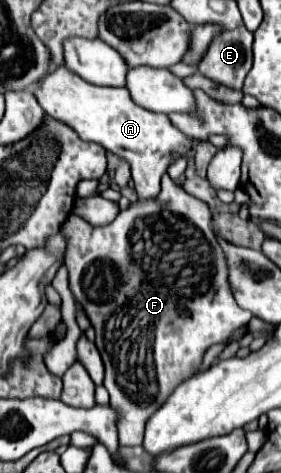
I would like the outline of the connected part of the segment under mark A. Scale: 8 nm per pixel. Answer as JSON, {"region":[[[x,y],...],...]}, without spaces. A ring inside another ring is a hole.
{"region":[[[65,66],[49,72],[43,82],[39,84],[39,88],[33,92],[41,104],[41,108],[65,122],[67,126],[71,126],[83,140],[87,142],[97,142],[101,144],[105,150],[113,152],[119,158],[125,158],[131,166],[131,174],[133,174],[133,182],[135,182],[135,190],[139,194],[139,198],[147,200],[147,198],[155,198],[161,190],[161,176],[167,172],[167,168],[173,162],[173,154],[185,156],[191,148],[193,148],[193,138],[183,134],[179,128],[173,126],[173,122],[165,116],[165,114],[155,114],[149,112],[141,106],[137,106],[129,94],[127,88],[109,88],[109,86],[97,86],[97,84],[89,84],[87,80],[81,80],[77,74],[73,74],[71,70],[67,70]]]}

